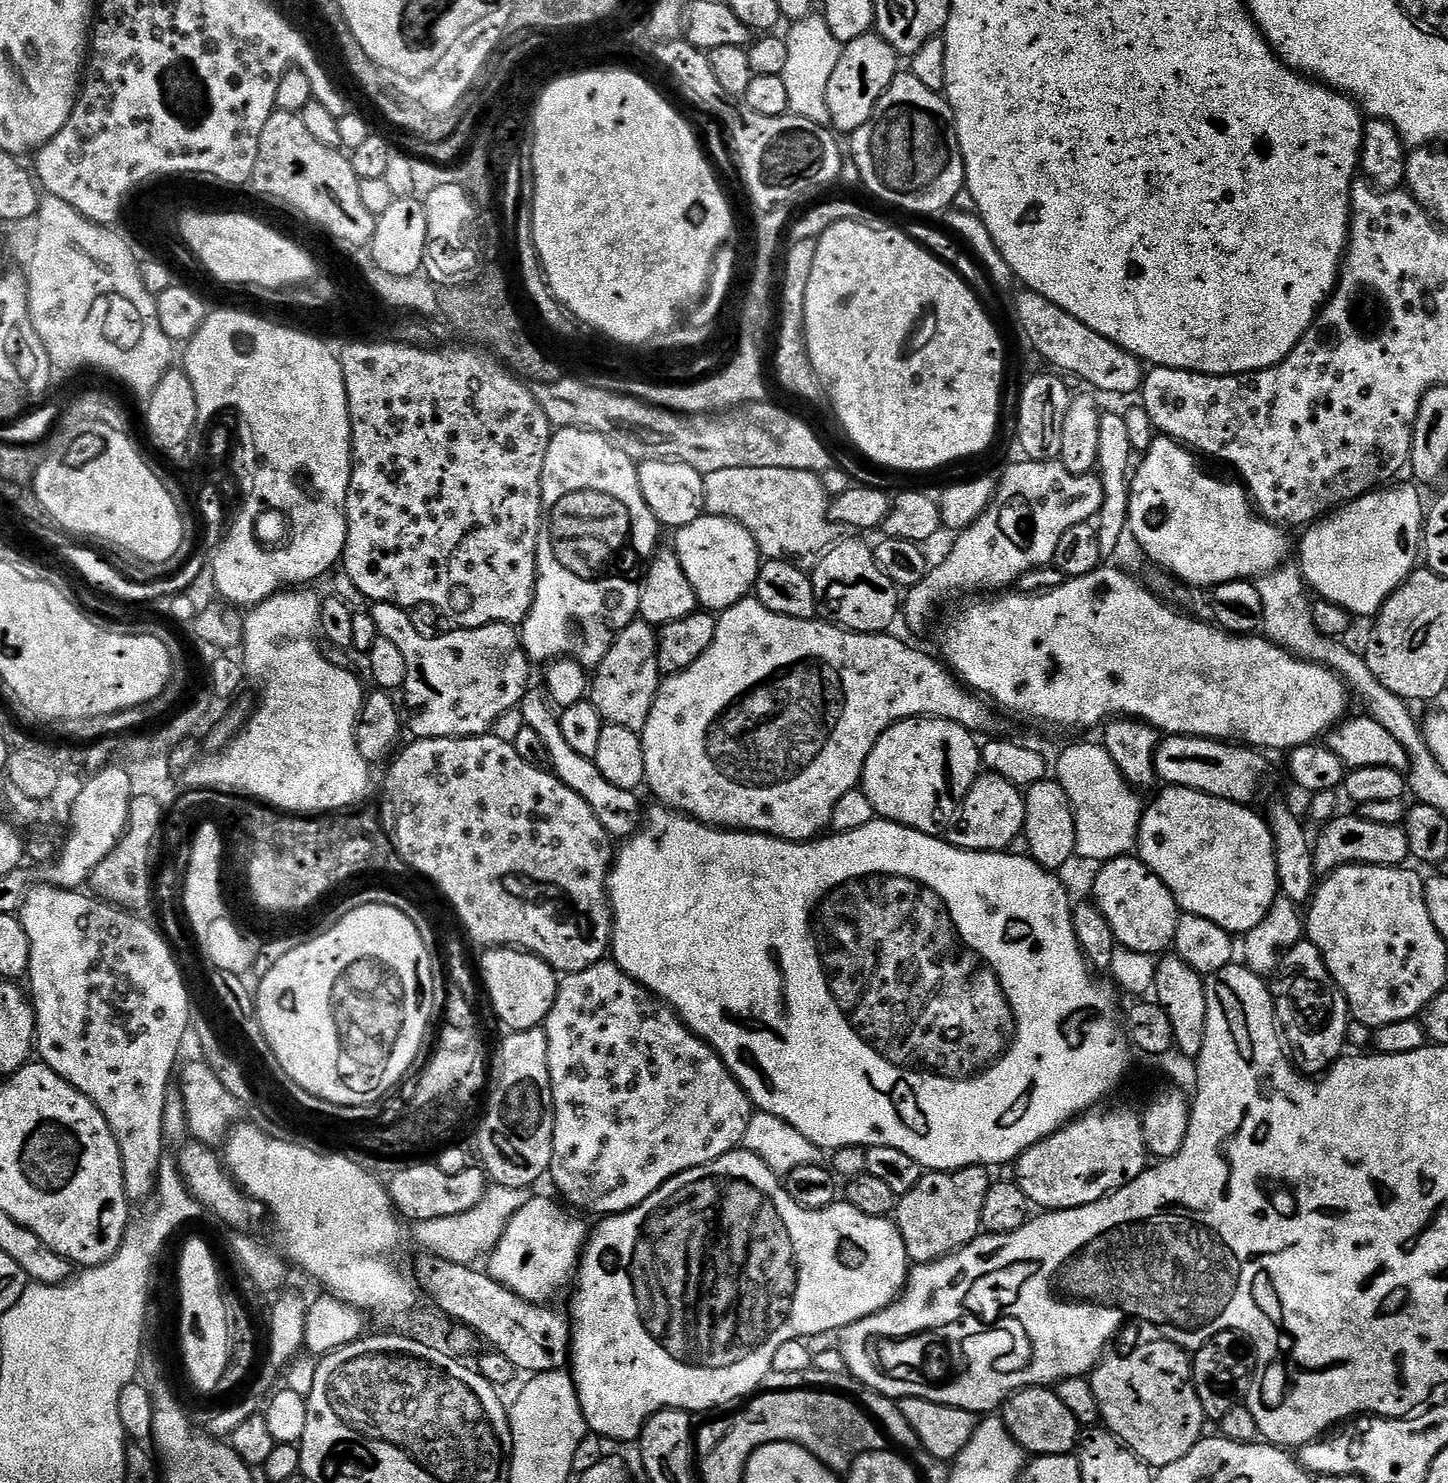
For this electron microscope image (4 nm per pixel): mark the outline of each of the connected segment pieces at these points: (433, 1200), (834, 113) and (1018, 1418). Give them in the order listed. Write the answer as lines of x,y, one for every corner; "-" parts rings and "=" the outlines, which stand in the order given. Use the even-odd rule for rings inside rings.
412,1162
409,1168
402,1169
392,1181
387,1181
386,1187
397,1213
405,1221
419,1222
430,1218
450,1218
454,1214
466,1214
466,1210
478,1206
489,1183
489,1177
480,1166
469,1166
460,1174
449,1175
440,1170
436,1162
=
879,34
854,38
854,42
844,45
842,58
838,58
838,67
830,78
830,86
826,86
826,106
830,110
831,127
837,133
857,132
872,117
874,106
897,74
896,60
898,53
=
1048,1386
1024,1388
1009,1396
1002,1408
1002,1419
1009,1434
1025,1453
1036,1456
1069,1454
1077,1447
1082,1435
1082,1425
1076,1421
1074,1414
1070,1414
1070,1410
1066,1410
1062,1398
1058,1398

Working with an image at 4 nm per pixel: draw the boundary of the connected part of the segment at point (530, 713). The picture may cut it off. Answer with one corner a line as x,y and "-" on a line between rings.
530,690
520,700
519,710
524,719
525,728
534,730
534,734
538,734
538,738
542,738
543,744
546,745
548,764
556,777
566,786
570,786
570,790
574,790
574,794
582,794
582,798
586,798
590,810
594,810
594,814
598,814
598,822
602,822
602,826
612,837
620,842
627,840
633,832
637,831
642,820
639,795
636,792
622,790
619,786
613,786
610,782
606,782
606,778
602,778
602,770
598,770
593,757
577,754
569,746
566,738
562,738
559,715
546,699
545,693
540,692

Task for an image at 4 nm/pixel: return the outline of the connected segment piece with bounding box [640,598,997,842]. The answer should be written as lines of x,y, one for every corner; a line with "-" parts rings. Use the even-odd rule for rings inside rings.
755,598
730,606
716,616
714,642
710,642
702,658
698,658
698,662
691,666
686,666
686,670
665,675
661,679
654,706
650,706
650,718
646,718
646,726
640,738
642,754
646,758
646,788
660,799
657,801
663,807
671,808
673,812
683,812
702,824
738,832
761,832
783,840
803,842
817,839
831,825
834,805
837,804
838,798
842,798
846,790
861,783
866,758
870,758
870,750
874,750
878,738
882,738
882,734
890,726
903,720
935,718
954,722
973,734
995,733
992,731
996,728
997,713
989,701
965,688
935,655
927,656
926,653
903,644
898,637
892,635
856,633
825,619
803,620
790,618
786,614
774,614
774,610
766,610
766,606
762,606
762,602

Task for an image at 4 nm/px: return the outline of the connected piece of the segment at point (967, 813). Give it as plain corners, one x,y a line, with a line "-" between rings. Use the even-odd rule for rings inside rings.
991,774
977,776
963,802
962,818
957,819
954,825
951,843
958,848
967,848
969,852
1007,850
1010,842
1014,842
1014,838
1018,838
1024,830
1024,797
1025,793
1006,782
1006,778

